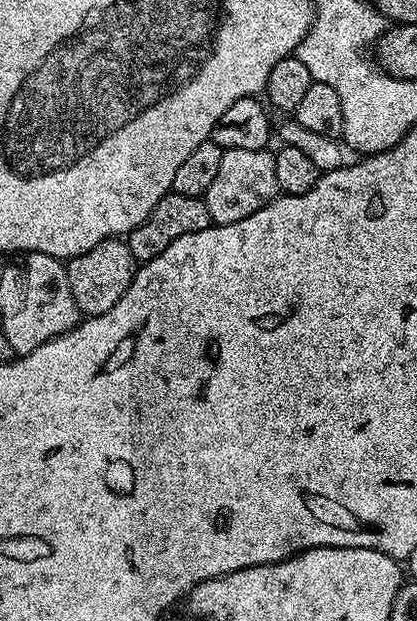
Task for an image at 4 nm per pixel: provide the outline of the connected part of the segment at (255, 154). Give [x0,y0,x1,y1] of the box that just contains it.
[205,148,279,226]

